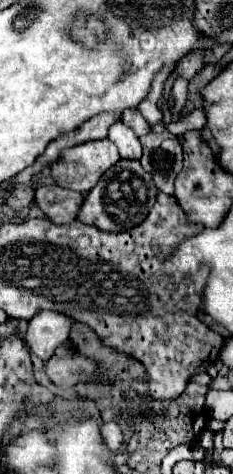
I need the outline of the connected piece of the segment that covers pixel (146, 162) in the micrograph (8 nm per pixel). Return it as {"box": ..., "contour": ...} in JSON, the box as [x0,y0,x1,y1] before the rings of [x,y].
{"box":[140,131,182,195],"contour":[[[162,131],[144,135],[140,141],[144,149],[140,159],[142,167],[152,173],[154,183],[162,193],[174,195],[174,179],[182,169],[182,145],[176,135]]]}

